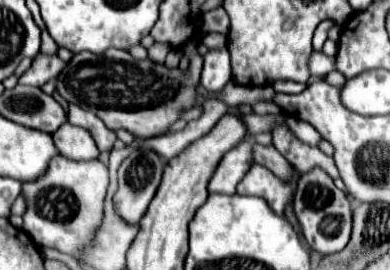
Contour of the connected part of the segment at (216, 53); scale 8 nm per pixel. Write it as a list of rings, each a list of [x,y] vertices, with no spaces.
[[[228,48],[210,50],[204,54],[204,70],[200,84],[204,88],[210,88],[212,94],[218,94],[224,90],[224,86],[230,80],[230,52]]]

